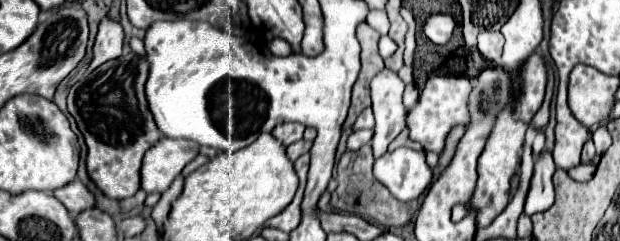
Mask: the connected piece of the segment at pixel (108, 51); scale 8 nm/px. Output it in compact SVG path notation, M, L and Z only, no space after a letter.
M105 16L105 22L101 22L97 38L95 38L95 46L93 46L95 56L93 56L93 62L89 64L89 70L95 70L103 62L121 56L123 40L125 40L125 32L121 22Z

